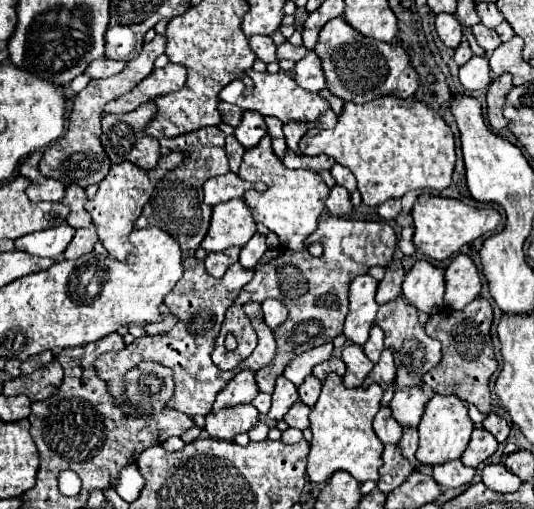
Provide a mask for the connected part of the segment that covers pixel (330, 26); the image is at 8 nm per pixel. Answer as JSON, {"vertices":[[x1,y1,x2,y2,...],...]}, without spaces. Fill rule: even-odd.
{"vertices":[[344,17,332,19,322,27,318,45,314,47,316,55,322,59,326,87,350,103,368,103,382,95,394,95,408,99,420,87,420,77,412,67,410,55,396,43,382,43,364,37]]}

